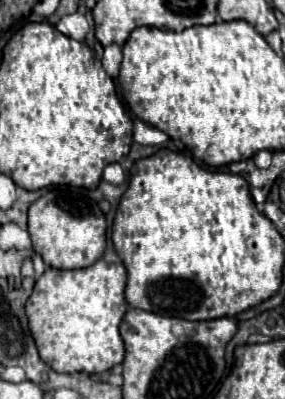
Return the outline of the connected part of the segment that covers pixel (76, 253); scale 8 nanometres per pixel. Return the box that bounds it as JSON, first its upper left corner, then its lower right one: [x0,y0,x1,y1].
[29,186,105,270]

